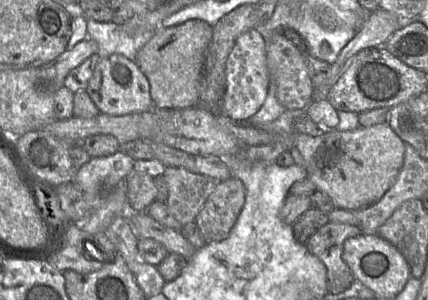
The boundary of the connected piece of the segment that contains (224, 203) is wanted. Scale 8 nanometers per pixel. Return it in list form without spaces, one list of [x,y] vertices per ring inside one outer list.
[[[241,180],[219,181],[195,218],[205,243],[220,242],[228,237],[244,207],[246,190]]]

